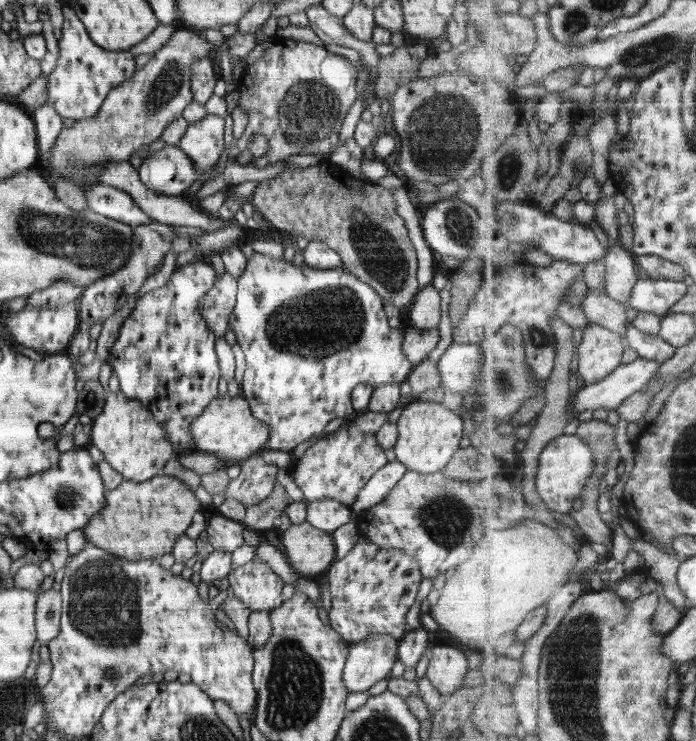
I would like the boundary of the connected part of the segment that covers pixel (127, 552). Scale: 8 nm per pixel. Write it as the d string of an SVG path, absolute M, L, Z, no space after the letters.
M166 474L144 482L123 480L114 490L107 492L102 512L90 519L83 533L96 547L132 562L159 560L170 553L177 538L185 534L194 514L203 506L182 480Z

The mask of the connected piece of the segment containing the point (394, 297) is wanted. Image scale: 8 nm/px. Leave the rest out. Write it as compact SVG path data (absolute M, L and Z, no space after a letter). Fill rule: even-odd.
M330 162L318 163L308 168L284 171L274 178L265 178L256 186L249 202L274 227L287 231L296 237L310 241L324 242L340 255L343 268L372 286L383 302L392 302L398 308L413 304L415 294L421 285L416 250L402 215L396 213L394 195L375 180L358 180Z

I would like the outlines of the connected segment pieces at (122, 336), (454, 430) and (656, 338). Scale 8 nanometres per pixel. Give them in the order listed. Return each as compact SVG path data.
M196 261L176 268L167 283L138 298L130 315L124 319L119 329L119 336L110 350L109 366L119 380L120 391L126 398L140 401L154 414L156 422L166 426L166 438L172 444L173 454L180 455L179 461L184 468L193 470L196 474L210 474L216 470L227 468L233 462L226 461L212 453L194 451L194 441L190 441L188 426L198 415L204 412L216 397L218 397L218 380L221 373L215 351L215 339L206 318L200 314L198 303L212 289L216 280L214 268L203 262Z
M414 400L403 407L397 424L397 441L393 446L396 460L407 470L430 474L441 471L456 451L466 446L464 420L449 401L447 403Z
M633 322L630 323L627 339L630 346L638 350L642 357L660 361L662 364L670 361L670 358L678 353L679 346L672 344L672 342L666 340L661 334L655 335L643 331Z

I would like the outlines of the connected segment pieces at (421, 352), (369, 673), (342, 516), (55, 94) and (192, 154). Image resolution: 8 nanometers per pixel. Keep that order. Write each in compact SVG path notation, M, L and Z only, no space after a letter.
M404 323L401 328L402 352L406 354L412 367L418 366L436 348L440 338L440 331L436 328L420 330L414 325Z
M390 635L350 644L342 673L348 693L366 692L375 682L385 679L398 659L398 648L399 640Z
M322 499L308 502L306 521L314 528L333 533L336 528L350 522L353 509L336 499Z
M64 3L62 10L64 22L58 41L58 61L54 70L47 76L47 104L56 110L62 119L73 119L76 122L93 118L109 92L134 76L137 71L136 55L129 51L106 50L94 44L71 3Z
M207 114L187 127L178 146L195 163L197 174L207 172L217 164L225 149L225 126L222 116Z

